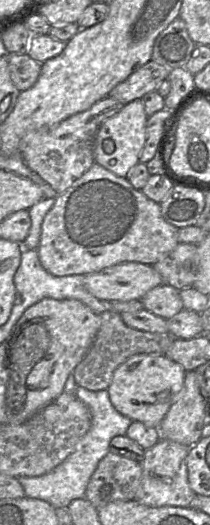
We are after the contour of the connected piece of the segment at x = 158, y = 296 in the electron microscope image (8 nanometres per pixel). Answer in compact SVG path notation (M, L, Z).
M166 283L148 291L141 302L145 309L164 319L169 319L184 309L180 290Z

